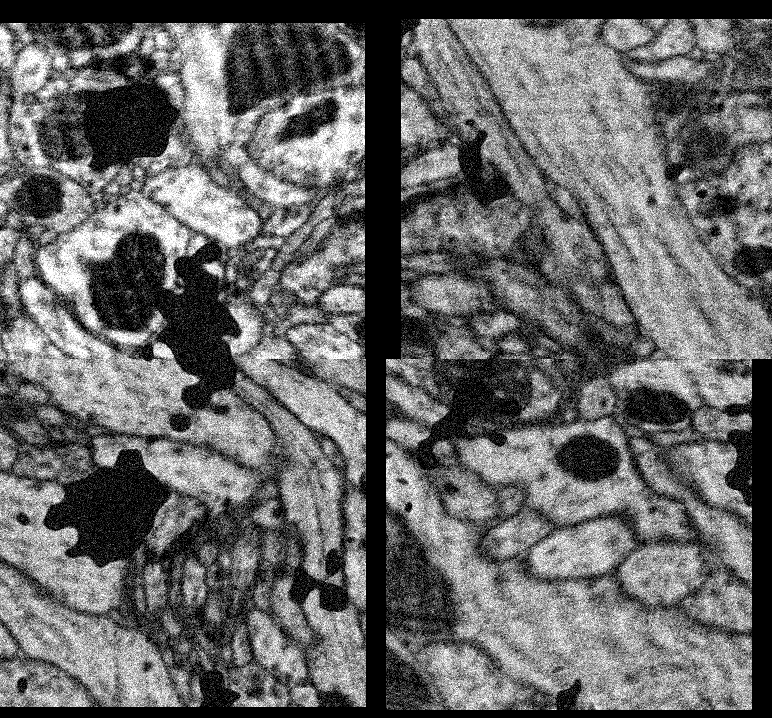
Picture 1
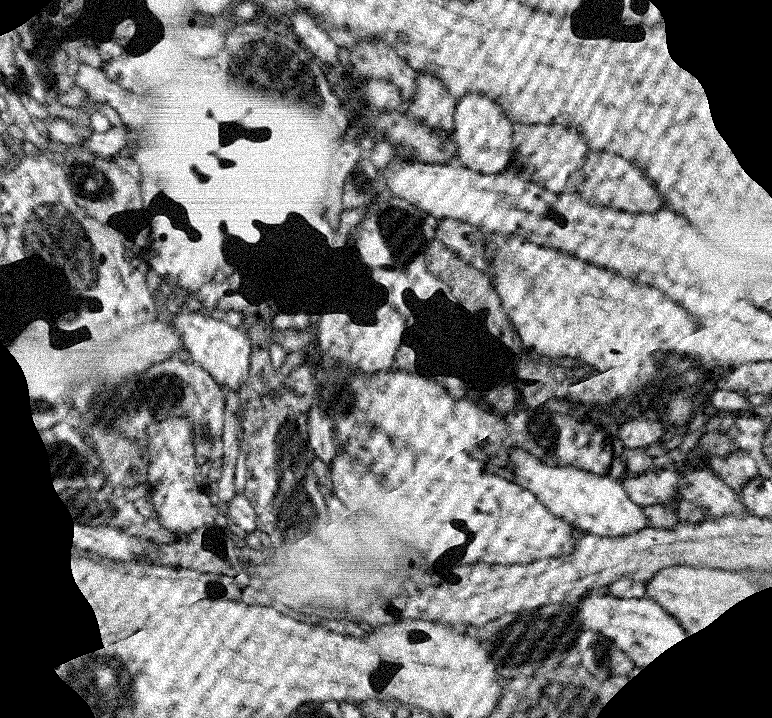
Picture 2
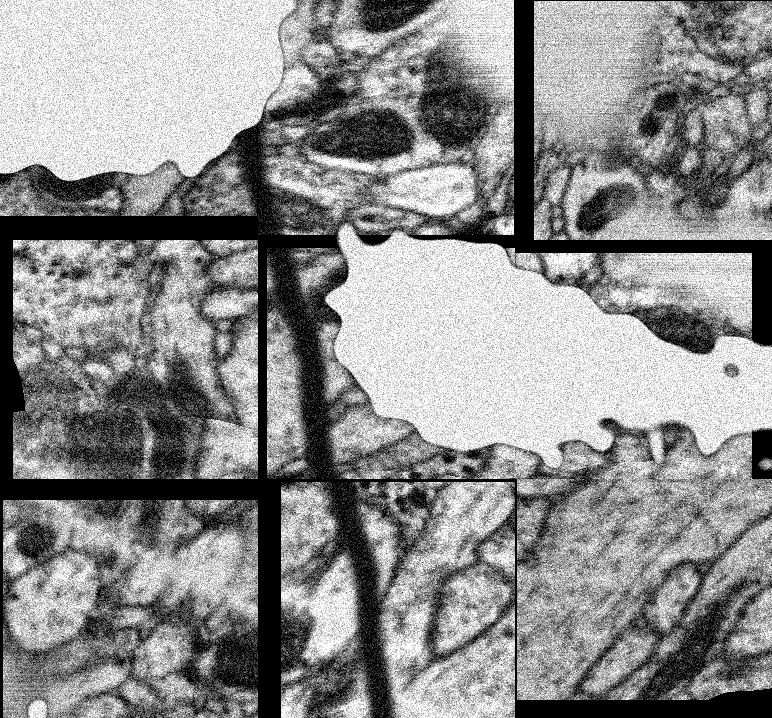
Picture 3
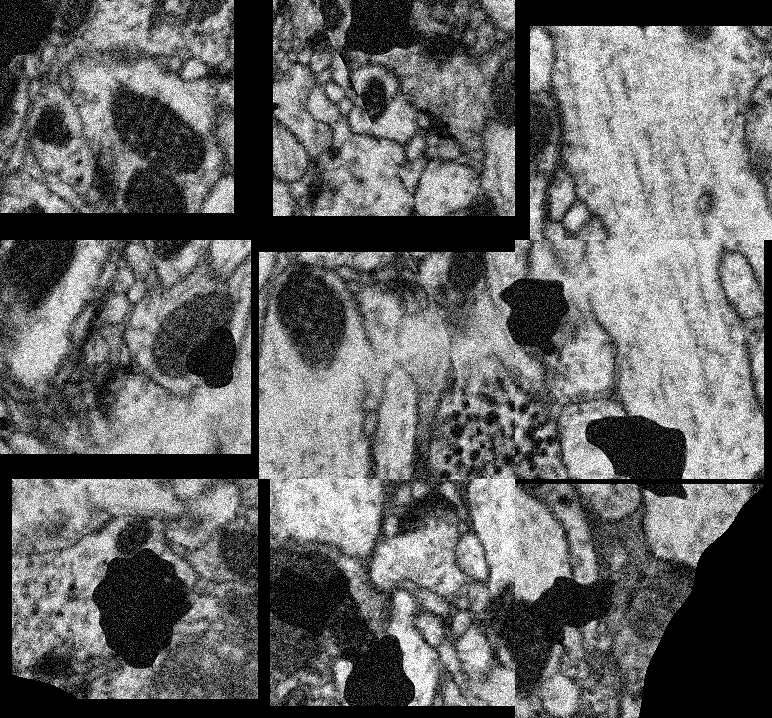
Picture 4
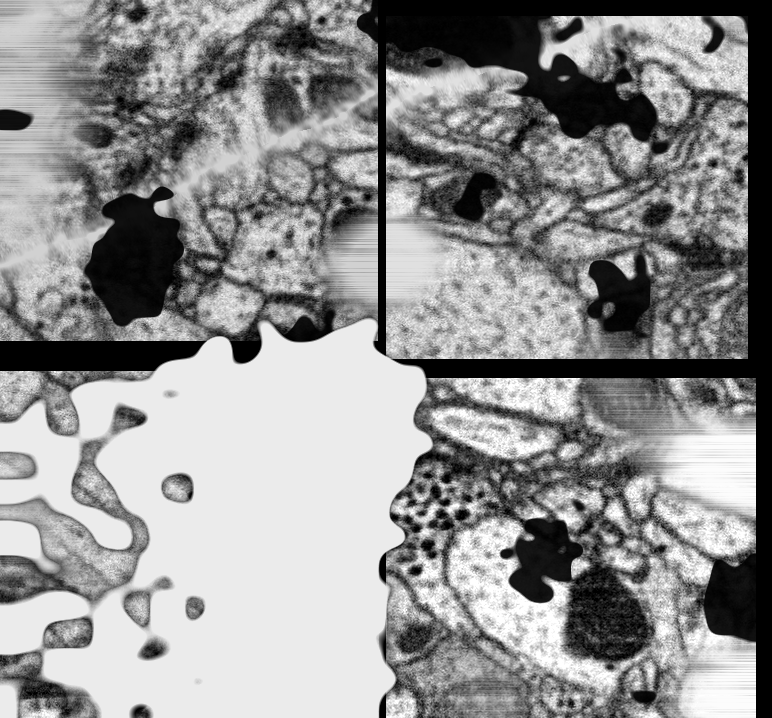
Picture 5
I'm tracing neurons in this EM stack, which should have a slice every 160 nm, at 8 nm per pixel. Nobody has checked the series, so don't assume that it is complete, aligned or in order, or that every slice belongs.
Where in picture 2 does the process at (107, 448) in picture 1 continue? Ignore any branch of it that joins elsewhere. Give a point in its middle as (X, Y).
(597, 505)

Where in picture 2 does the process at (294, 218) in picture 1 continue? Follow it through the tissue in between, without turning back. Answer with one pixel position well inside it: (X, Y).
(227, 488)

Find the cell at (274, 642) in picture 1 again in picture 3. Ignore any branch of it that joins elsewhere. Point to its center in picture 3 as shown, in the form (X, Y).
(98, 717)

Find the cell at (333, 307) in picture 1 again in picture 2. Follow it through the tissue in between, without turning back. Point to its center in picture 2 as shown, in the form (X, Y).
(320, 426)

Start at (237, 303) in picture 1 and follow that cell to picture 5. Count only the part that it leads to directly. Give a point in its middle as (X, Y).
(232, 309)

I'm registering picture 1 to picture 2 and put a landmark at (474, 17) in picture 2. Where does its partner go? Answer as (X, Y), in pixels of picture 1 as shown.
(464, 603)

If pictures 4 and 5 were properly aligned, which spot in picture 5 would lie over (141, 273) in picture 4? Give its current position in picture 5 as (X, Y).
(420, 128)

